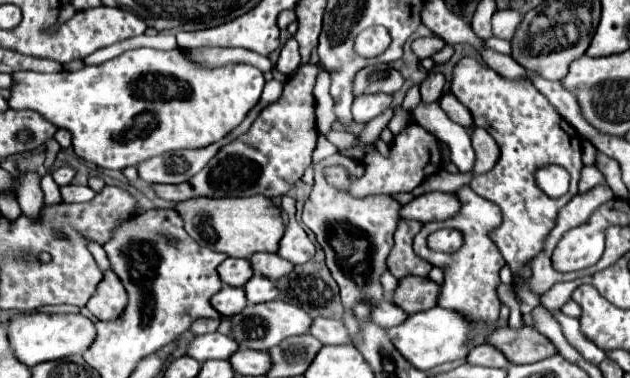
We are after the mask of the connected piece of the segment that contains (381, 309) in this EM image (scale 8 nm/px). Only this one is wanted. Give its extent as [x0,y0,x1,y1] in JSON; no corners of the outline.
[371,300,409,328]

